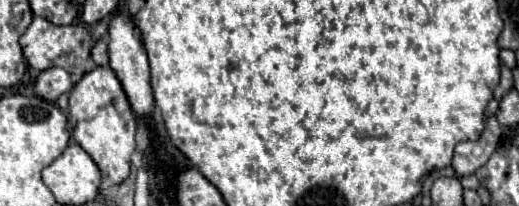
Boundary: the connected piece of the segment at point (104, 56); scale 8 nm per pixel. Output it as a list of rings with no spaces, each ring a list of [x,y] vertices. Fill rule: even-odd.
[[[99,40],[93,50],[91,50],[91,58],[95,62],[95,66],[109,66],[109,54],[107,54],[107,40]]]

